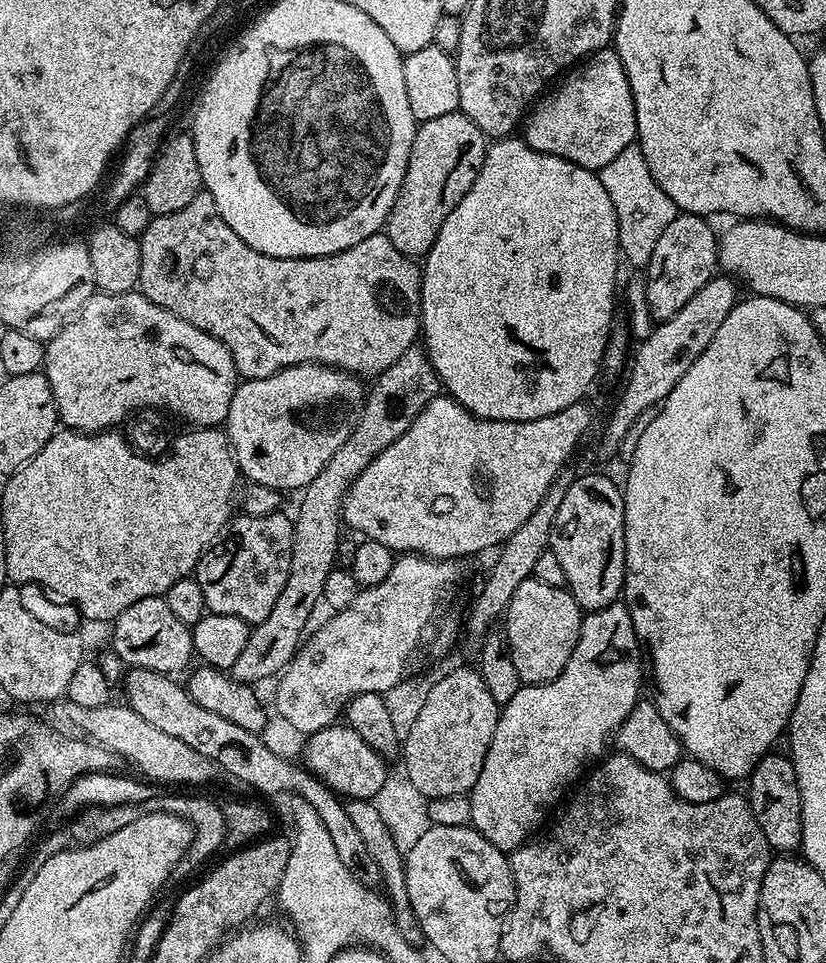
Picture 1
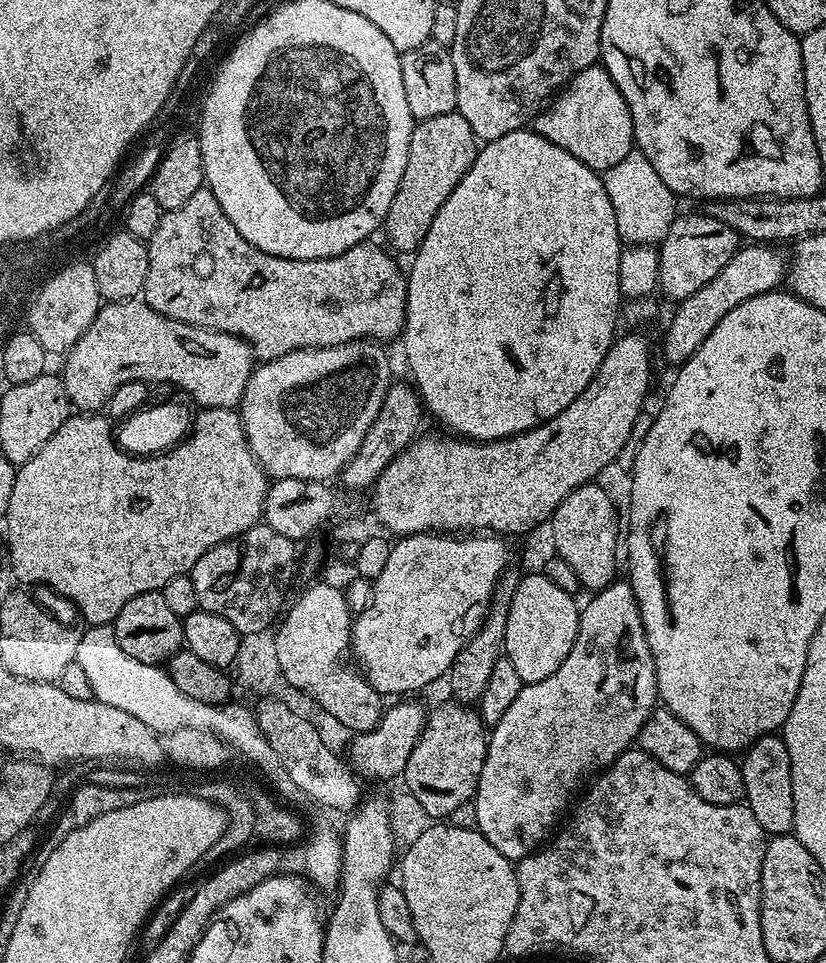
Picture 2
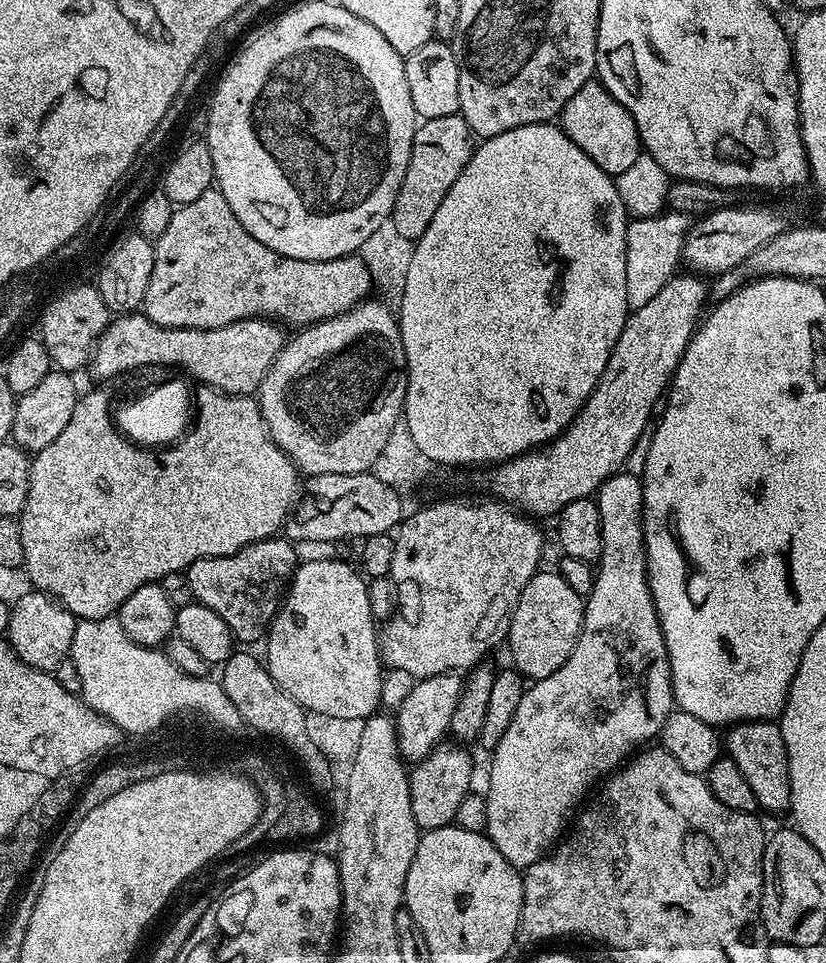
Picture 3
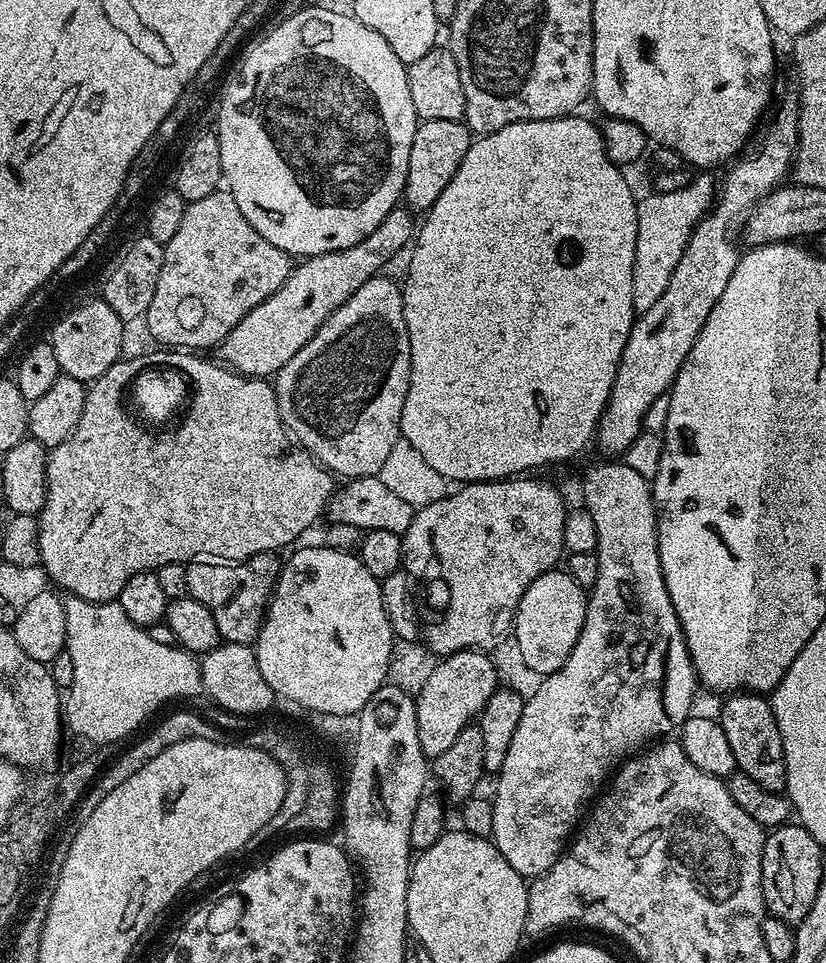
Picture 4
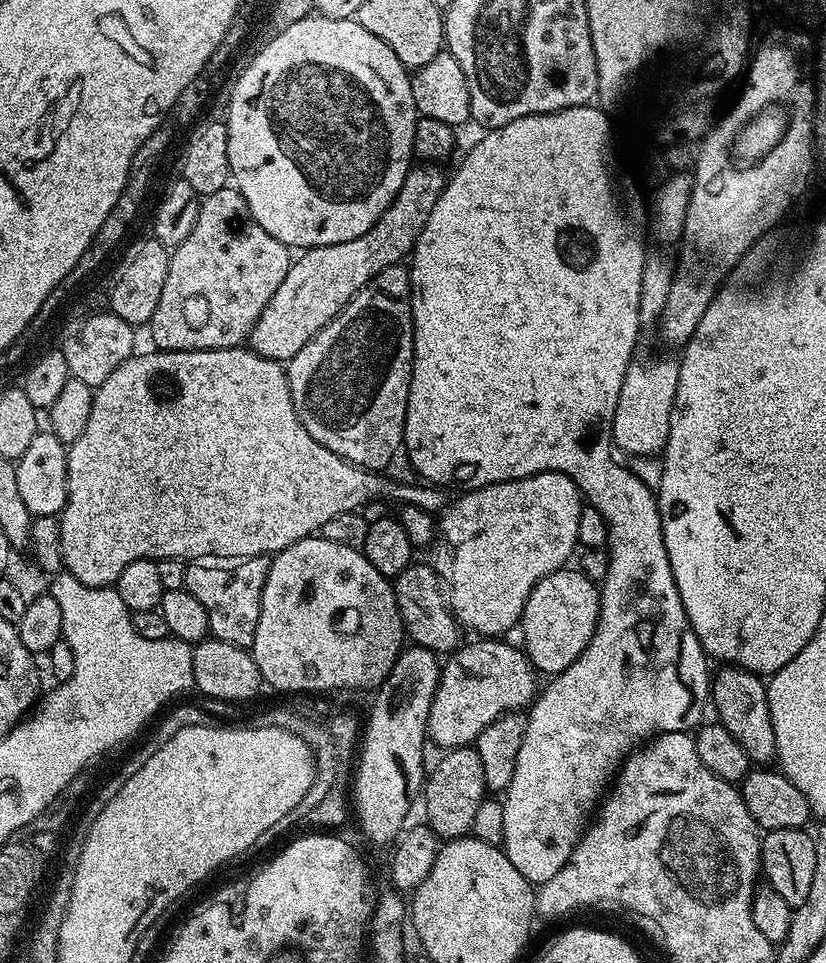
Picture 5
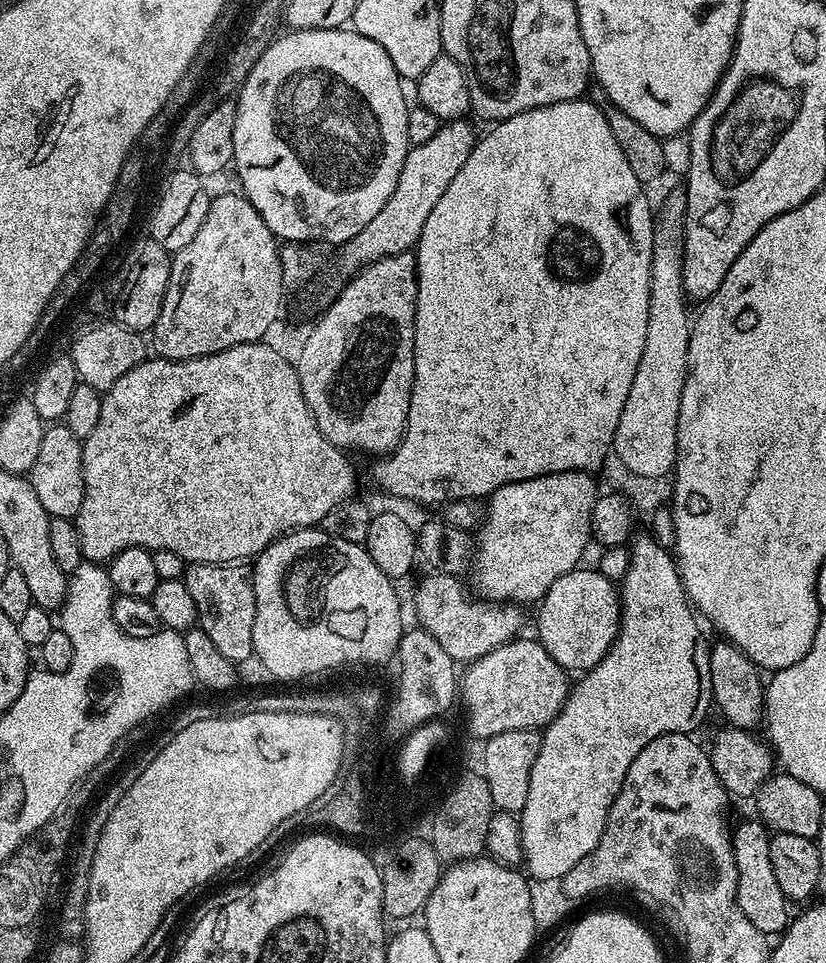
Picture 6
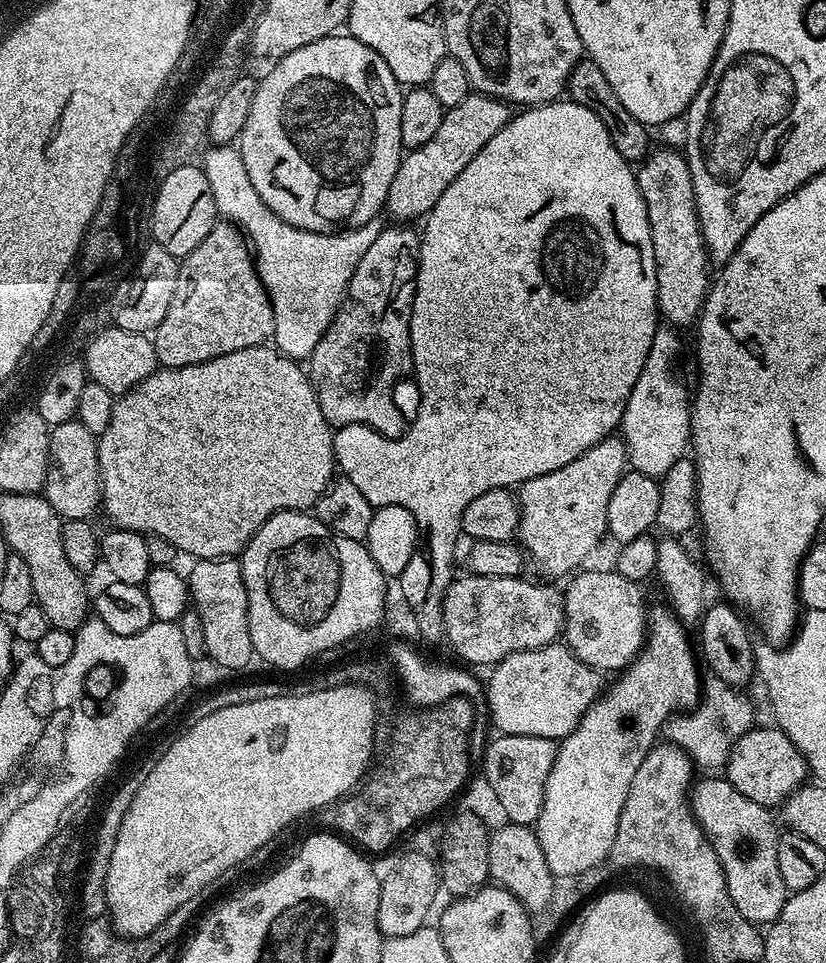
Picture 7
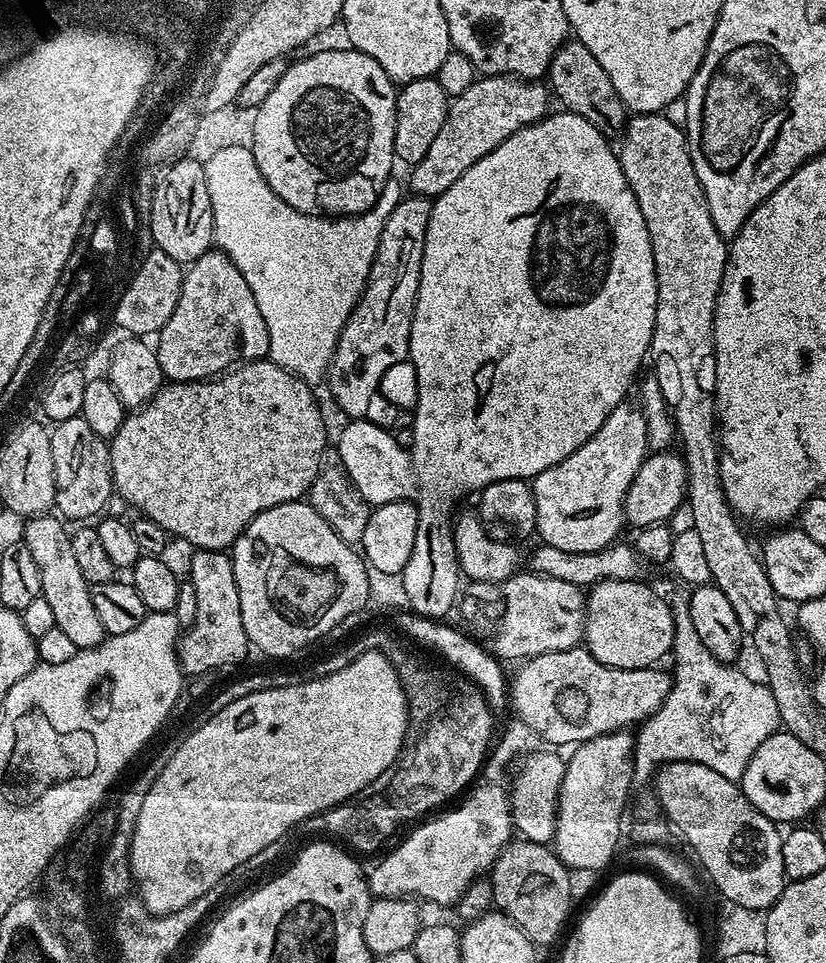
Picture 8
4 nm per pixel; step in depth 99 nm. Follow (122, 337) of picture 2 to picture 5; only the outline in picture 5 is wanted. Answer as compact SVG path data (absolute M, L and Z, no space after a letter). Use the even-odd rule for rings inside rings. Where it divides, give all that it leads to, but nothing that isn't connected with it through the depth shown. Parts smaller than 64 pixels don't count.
M413 166L408 169L402 182L402 190L398 190L394 202L390 202L382 218L378 218L378 222L374 222L374 226L370 226L370 230L362 234L362 238L350 238L350 242L338 242L334 246L306 248L295 257L294 263L288 267L286 278L282 278L282 286L274 290L274 298L266 302L266 310L262 310L258 322L252 327L252 351L262 358L281 362L292 360L294 354L298 354L298 350L302 350L302 346L306 346L306 342L314 338L314 334L321 332L350 303L354 294L358 294L358 290L362 290L378 274L382 274L382 270L401 263L411 253L426 226L430 210L434 210L434 202L438 202L446 183L445 173L442 174L436 169L439 167L420 167L424 168Z

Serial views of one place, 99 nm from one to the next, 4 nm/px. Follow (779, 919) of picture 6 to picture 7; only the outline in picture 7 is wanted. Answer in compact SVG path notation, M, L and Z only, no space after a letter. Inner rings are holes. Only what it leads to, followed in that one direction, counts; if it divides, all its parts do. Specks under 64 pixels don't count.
M716 774L706 776L705 780L697 779L693 783L690 803L693 816L722 862L726 890L742 918L757 926L773 924L778 914L782 914L782 906L790 895L786 882L782 882L782 873L778 871L780 836L776 832L777 821L769 809L758 802L750 802L746 794L738 794L727 778L720 777L719 780Z

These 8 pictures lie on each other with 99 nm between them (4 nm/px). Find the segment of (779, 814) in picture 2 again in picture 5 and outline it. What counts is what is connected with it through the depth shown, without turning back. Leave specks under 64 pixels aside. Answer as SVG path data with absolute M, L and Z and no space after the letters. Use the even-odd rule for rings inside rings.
M720 666L710 680L710 704L713 709L716 707L715 719L726 730L730 730L734 738L738 738L738 746L746 750L753 765L768 766L776 760L776 739L770 718L768 689L761 677L745 668Z

